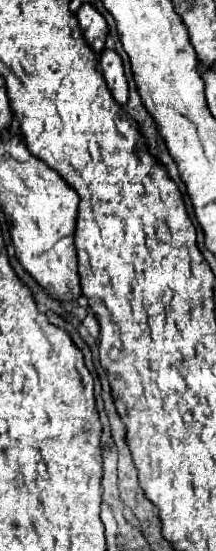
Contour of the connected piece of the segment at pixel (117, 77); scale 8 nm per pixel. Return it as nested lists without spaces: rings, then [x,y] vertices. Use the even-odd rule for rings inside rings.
[[[104,49],[100,53],[100,69],[106,77],[106,83],[112,91],[112,95],[118,99],[118,103],[126,105],[126,101],[128,101],[128,83],[126,83],[122,59],[118,57],[118,53],[110,51],[110,49]]]

